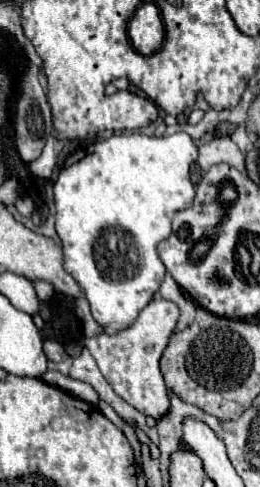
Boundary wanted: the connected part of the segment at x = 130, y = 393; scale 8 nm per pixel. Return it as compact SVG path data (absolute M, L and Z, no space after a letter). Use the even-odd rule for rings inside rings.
M157 296L141 310L139 318L127 330L119 330L113 334L103 332L85 338L85 346L97 360L101 374L113 386L113 390L133 408L155 420L161 420L171 410L169 392L159 372L159 358L169 342L169 336L175 332L177 320L179 320L179 308L173 302Z

